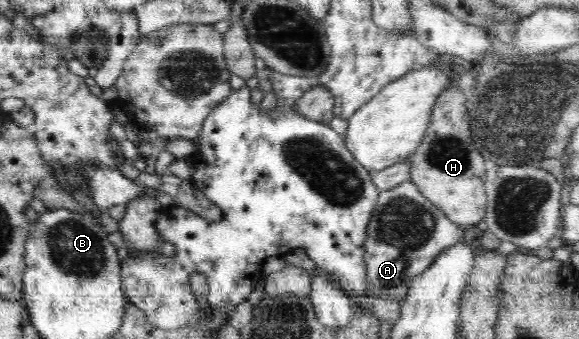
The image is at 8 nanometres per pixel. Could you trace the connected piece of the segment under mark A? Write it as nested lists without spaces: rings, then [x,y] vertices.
[[[409,181],[380,192],[366,234],[364,262],[368,295],[365,296],[383,301],[402,301],[413,278],[423,273],[445,249],[464,239],[463,227],[453,223]]]

